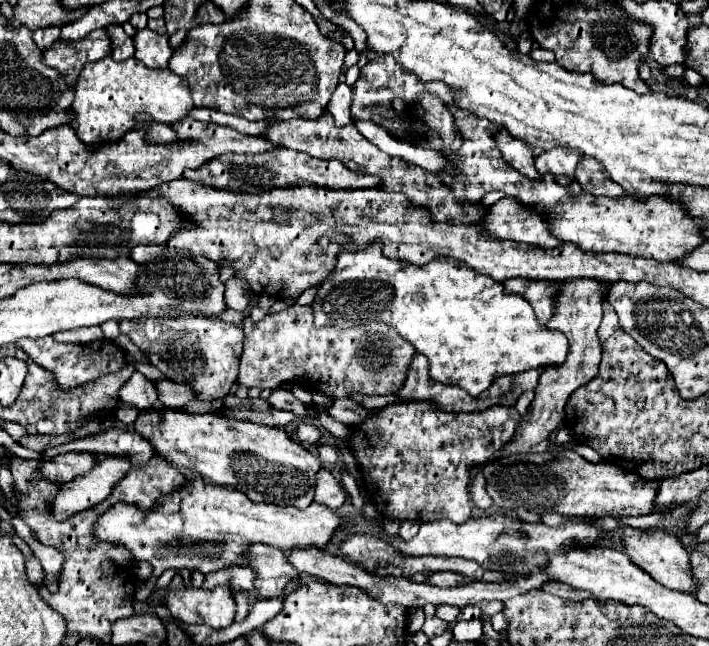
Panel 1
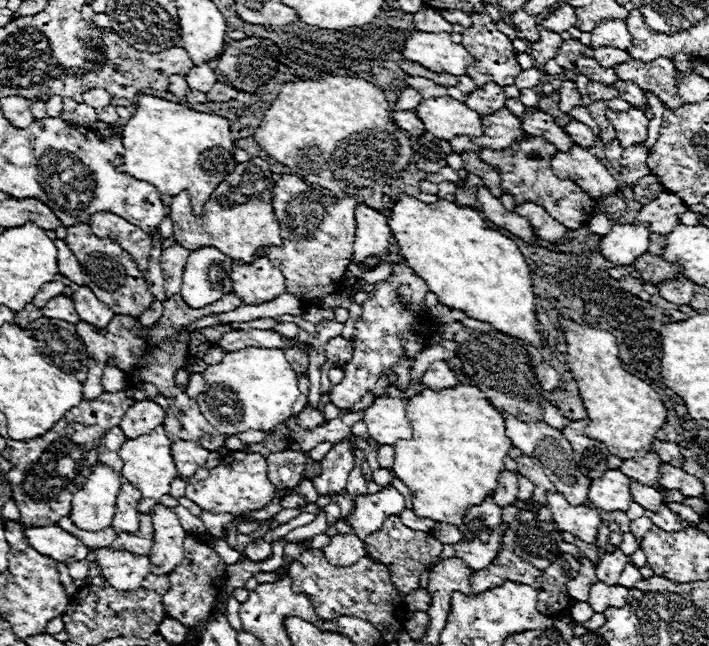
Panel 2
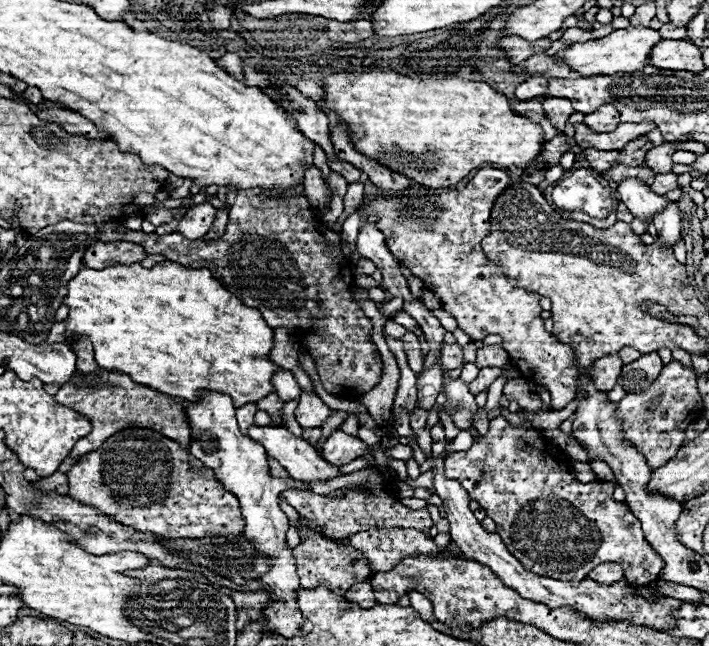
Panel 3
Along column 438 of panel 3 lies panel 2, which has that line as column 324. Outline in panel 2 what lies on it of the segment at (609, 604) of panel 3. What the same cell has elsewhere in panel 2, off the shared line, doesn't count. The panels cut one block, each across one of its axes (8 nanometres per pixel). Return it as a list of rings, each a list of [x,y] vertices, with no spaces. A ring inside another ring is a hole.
[[[352,438],[336,444],[320,462],[322,474],[316,480],[312,480],[320,496],[346,492],[346,480],[354,468],[354,456],[350,452],[350,446],[352,446]]]

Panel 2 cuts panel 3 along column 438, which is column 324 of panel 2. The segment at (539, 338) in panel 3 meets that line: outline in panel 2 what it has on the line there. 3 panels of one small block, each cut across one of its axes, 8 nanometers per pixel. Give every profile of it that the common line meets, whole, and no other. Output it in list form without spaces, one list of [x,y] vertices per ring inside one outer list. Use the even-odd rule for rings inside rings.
[[[284,174],[274,188],[272,206],[280,224],[280,234],[284,244],[266,248],[266,256],[280,268],[286,278],[286,292],[298,296],[306,306],[316,300],[334,294],[352,258],[354,244],[354,210],[358,206],[356,198],[334,198],[318,188],[306,184],[300,176]]]

